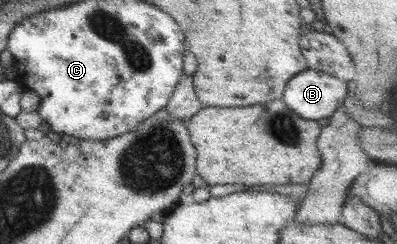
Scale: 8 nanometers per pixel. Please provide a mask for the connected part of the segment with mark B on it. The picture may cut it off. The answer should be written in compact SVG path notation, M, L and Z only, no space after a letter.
M306 69L289 80L282 99L301 118L330 118L349 94L349 84L335 76Z

